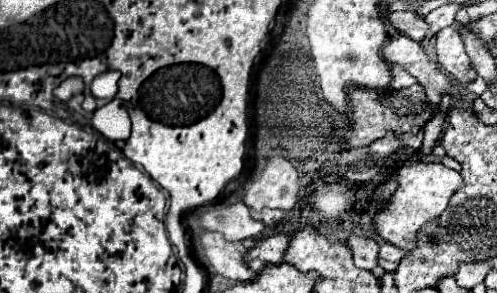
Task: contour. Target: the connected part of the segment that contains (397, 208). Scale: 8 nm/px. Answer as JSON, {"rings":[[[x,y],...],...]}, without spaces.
{"rings":[[[417,161],[413,165],[403,165],[397,171],[399,187],[391,197],[389,205],[375,213],[375,231],[389,243],[401,249],[415,249],[417,247],[417,233],[431,221],[437,221],[441,213],[447,209],[449,199],[457,189],[463,187],[461,173],[441,165],[441,163],[423,163]]]}

